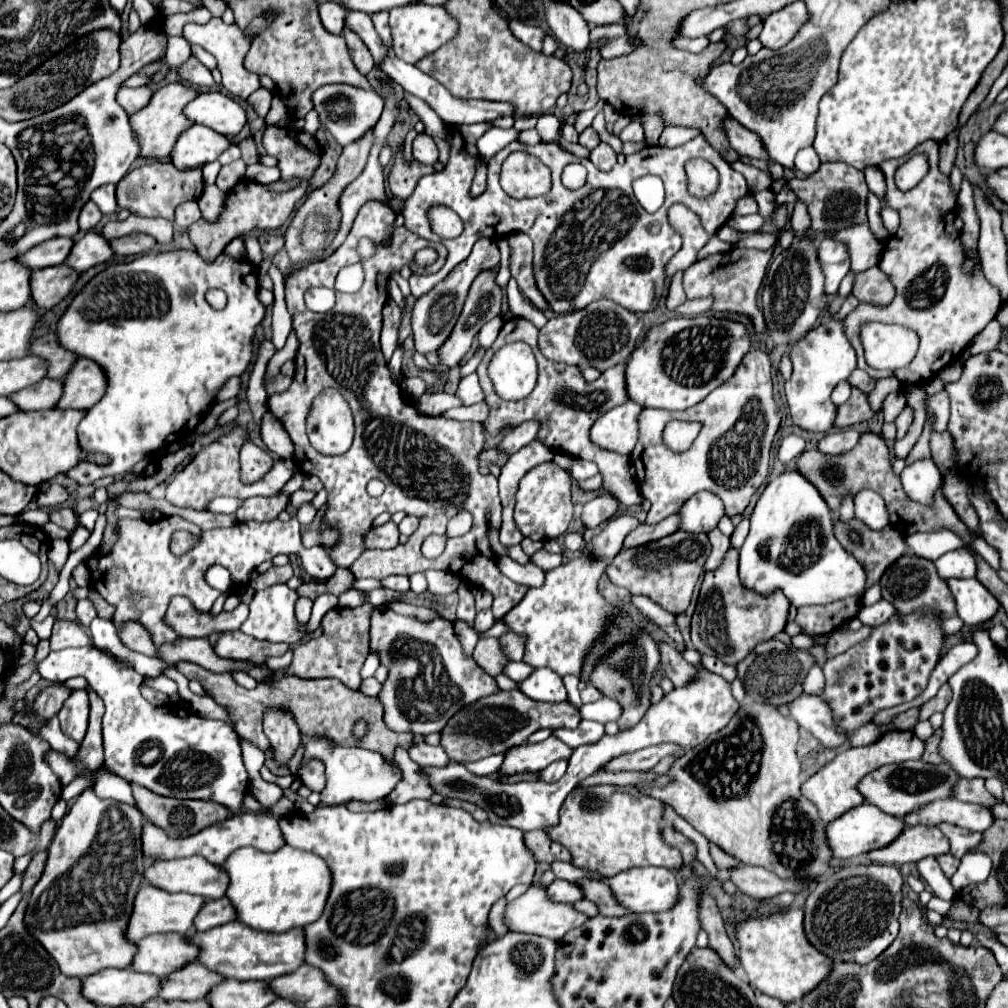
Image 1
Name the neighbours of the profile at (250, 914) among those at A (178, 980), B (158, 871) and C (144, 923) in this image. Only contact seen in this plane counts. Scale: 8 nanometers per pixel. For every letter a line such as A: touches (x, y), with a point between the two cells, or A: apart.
A: apart
B: touches (229, 878)
C: apart

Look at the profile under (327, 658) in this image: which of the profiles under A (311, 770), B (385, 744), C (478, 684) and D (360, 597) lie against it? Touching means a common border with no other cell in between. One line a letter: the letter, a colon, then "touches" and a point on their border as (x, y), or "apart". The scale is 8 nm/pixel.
A: apart
B: touches (322, 678)
C: touches (369, 629)
D: touches (352, 606)

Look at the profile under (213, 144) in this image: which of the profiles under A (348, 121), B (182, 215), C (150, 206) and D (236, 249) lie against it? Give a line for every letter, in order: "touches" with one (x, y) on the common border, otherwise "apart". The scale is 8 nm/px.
A: apart
B: apart
C: touches (182, 169)
D: apart

